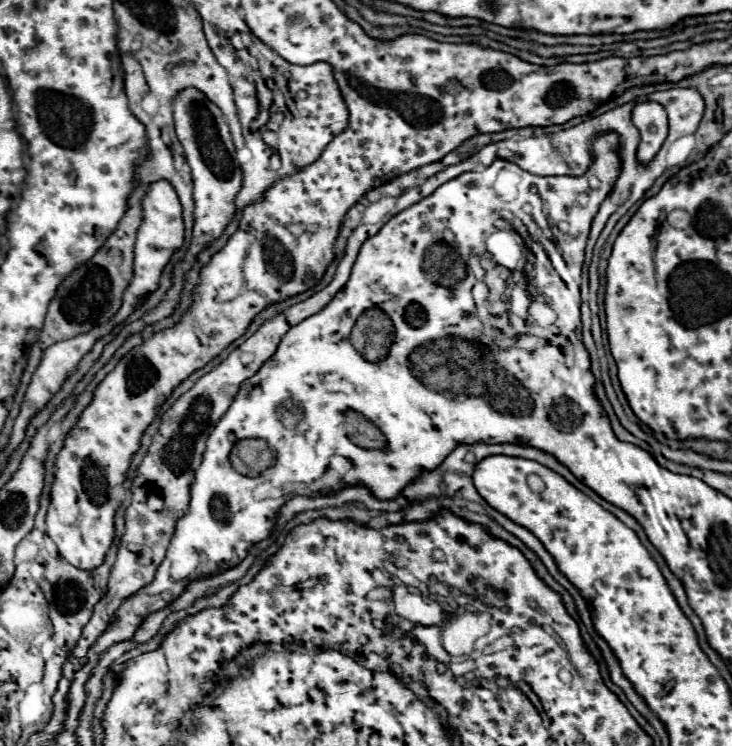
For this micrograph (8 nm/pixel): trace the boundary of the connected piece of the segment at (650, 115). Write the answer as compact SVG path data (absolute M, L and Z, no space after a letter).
M642 101L632 111L632 121L638 127L641 141L636 157L640 163L648 163L662 147L668 135L668 117L660 103Z

